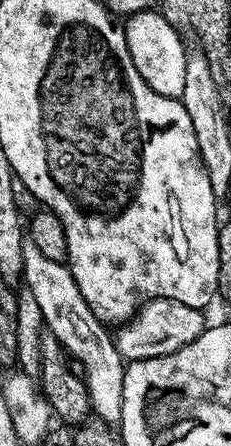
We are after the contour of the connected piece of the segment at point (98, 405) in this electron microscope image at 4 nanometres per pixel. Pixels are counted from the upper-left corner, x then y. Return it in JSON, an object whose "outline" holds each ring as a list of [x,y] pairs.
{"outline":[[[29,240],[23,241],[22,251],[24,268],[21,279],[25,289],[30,290],[32,296],[36,296],[36,304],[40,307],[45,329],[56,336],[61,346],[66,347],[67,355],[80,367],[90,393],[91,411],[108,425],[117,427],[122,421],[124,376],[127,368],[127,363],[118,350],[117,341],[112,337],[111,331],[109,334],[106,331],[109,329],[94,315],[88,300],[80,296],[80,288],[76,288],[76,280],[66,262],[48,260],[48,256],[44,256],[40,248],[36,248],[36,244]]]}

